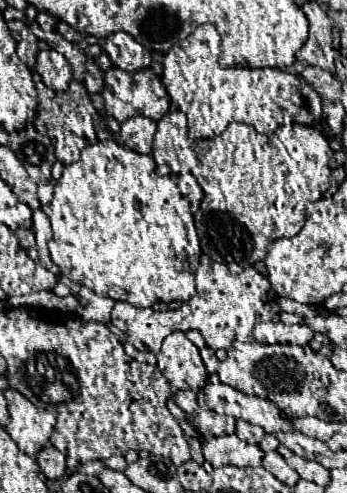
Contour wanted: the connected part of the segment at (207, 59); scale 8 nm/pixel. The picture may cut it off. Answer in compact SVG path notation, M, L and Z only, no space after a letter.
M196 25L196 29L182 39L180 43L176 43L168 53L164 55L162 66L162 85L168 93L168 97L178 105L178 109L182 113L186 113L188 117L188 137L196 139L196 137L216 137L220 135L230 123L234 121L242 121L252 125L258 133L262 135L272 135L274 129L284 121L284 113L286 117L290 117L294 123L306 125L306 127L324 127L324 117L322 113L318 115L314 111L312 105L308 105L300 99L300 79L284 73L280 69L268 67L268 69L252 69L252 67L220 67L218 65L218 55L220 55L220 35L214 29L214 25Z

